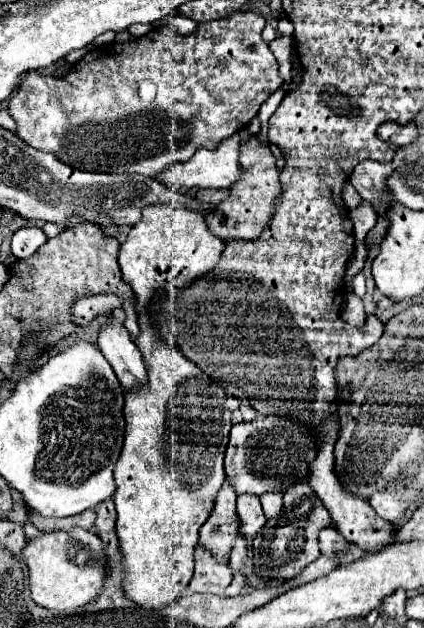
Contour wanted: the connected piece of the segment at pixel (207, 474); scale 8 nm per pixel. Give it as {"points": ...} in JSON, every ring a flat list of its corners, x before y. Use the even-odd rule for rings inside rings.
{"points":[[145,315,139,317,139,325,141,325,141,335,137,337,137,347,143,355,145,367,147,367,147,385,129,391,125,395,125,441,123,441,123,449,121,455,117,459,115,465,115,485,117,491,113,495,115,501,115,509,117,509,117,537,119,537,119,545,121,545,121,553,123,553,123,569,125,569,125,581,123,581,123,589,125,595,129,599,133,599,135,603,141,603,143,607,153,607,153,609,163,609,165,605,169,605,171,601,175,601,177,597,181,597,181,591,187,587,187,583,191,581,193,575,193,549,195,543,199,541,199,527,207,521,209,517,209,503,215,501,217,491,221,489,221,481,225,481,225,471,223,471,223,457,225,457,225,449,227,449,227,439,229,439,229,431,231,431,231,411,225,409,225,399,227,393,221,385,213,383,213,379,209,379,195,363,187,363,187,359,171,349,165,347,165,343,161,343,161,339,157,339,157,335,153,335,153,327,149,327,149,323,145,323]]}

